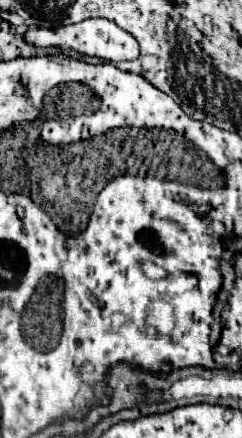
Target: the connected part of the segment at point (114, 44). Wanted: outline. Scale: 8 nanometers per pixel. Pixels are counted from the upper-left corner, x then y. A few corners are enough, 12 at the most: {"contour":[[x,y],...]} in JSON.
{"contour":[[83,20],[35,28],[37,46],[71,48],[109,62],[135,60],[137,40],[117,24]]}

